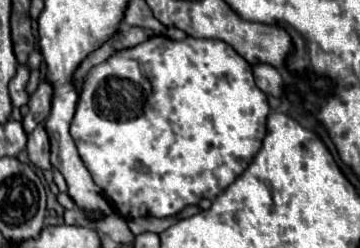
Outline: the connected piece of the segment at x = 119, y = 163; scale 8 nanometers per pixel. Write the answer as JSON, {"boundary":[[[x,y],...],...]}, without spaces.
{"boundary":[[[155,35],[141,45],[135,45],[131,49],[121,49],[115,55],[111,55],[105,63],[95,65],[87,79],[83,81],[79,89],[79,101],[77,109],[71,121],[71,137],[77,145],[79,157],[83,159],[85,167],[89,169],[95,185],[105,193],[107,199],[111,199],[115,211],[123,215],[125,219],[135,219],[135,217],[173,217],[177,215],[183,207],[195,205],[201,199],[215,199],[227,185],[231,185],[251,163],[255,153],[261,147],[263,135],[265,135],[265,121],[269,115],[269,103],[267,95],[255,85],[251,65],[237,53],[233,47],[219,39],[195,39],[187,37],[183,41],[173,41],[163,35]]]}

